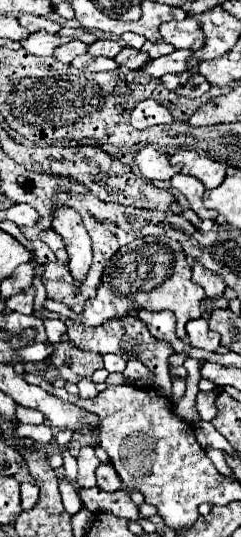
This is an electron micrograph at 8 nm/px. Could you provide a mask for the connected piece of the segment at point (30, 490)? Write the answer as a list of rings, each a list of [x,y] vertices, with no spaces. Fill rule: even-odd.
[[[23,481],[21,483],[21,505],[23,505],[23,509],[27,511],[29,507],[33,507],[37,503],[37,499],[39,499],[39,487],[29,483],[29,481]]]

